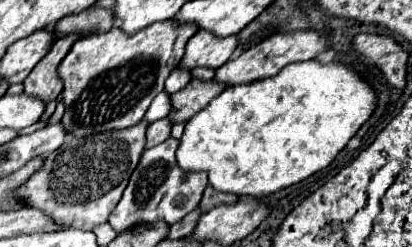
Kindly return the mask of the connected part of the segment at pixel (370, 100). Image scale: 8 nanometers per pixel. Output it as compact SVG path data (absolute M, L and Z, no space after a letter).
M306 60L284 66L276 76L228 86L204 110L192 116L180 138L176 160L180 168L190 172L208 172L208 182L218 192L234 192L238 196L268 196L288 188L318 170L326 168L348 140L362 128L376 108L376 92L348 64Z

